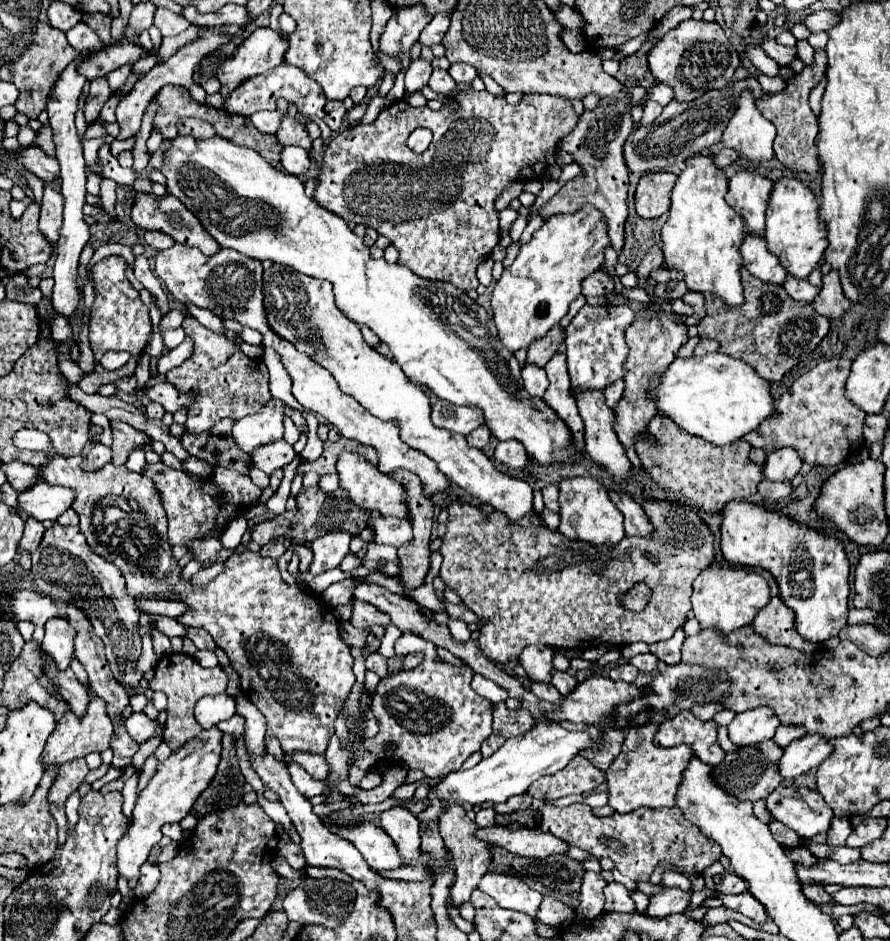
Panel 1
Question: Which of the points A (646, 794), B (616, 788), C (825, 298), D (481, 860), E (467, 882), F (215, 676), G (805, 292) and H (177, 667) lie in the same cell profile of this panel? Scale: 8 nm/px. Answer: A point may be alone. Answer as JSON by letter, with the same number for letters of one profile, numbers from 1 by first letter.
{"A":1,"B":1,"C":2,"D":3,"E":3,"F":4,"G":5,"H":4}

